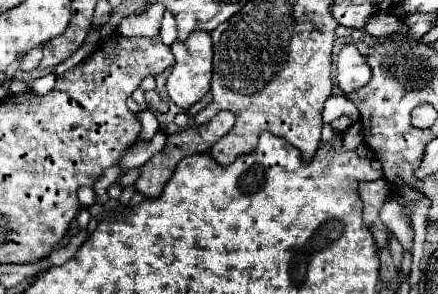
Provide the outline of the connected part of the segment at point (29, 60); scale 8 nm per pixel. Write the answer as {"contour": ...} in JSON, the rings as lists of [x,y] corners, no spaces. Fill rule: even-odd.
{"contour":[[[36,48],[36,50],[30,50],[30,54],[26,52],[22,58],[20,58],[20,68],[26,70],[26,72],[32,72],[42,60],[42,48]]]}

